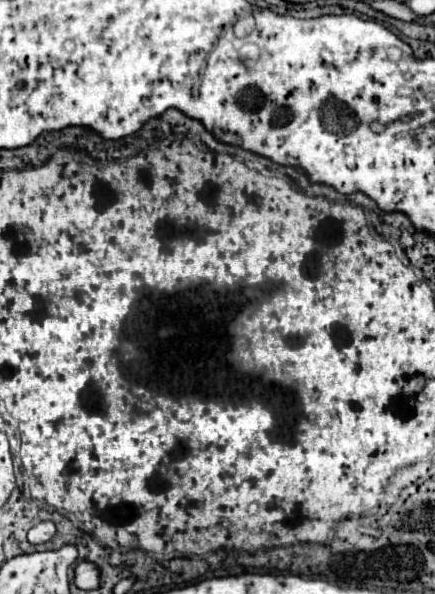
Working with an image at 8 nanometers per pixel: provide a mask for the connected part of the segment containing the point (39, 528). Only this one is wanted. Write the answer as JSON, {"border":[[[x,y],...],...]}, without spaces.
{"border":[[[43,521],[43,523],[35,525],[35,527],[29,531],[27,539],[29,539],[29,543],[35,543],[35,545],[37,545],[37,543],[49,541],[53,535],[55,535],[55,525],[53,525],[51,521]]]}

